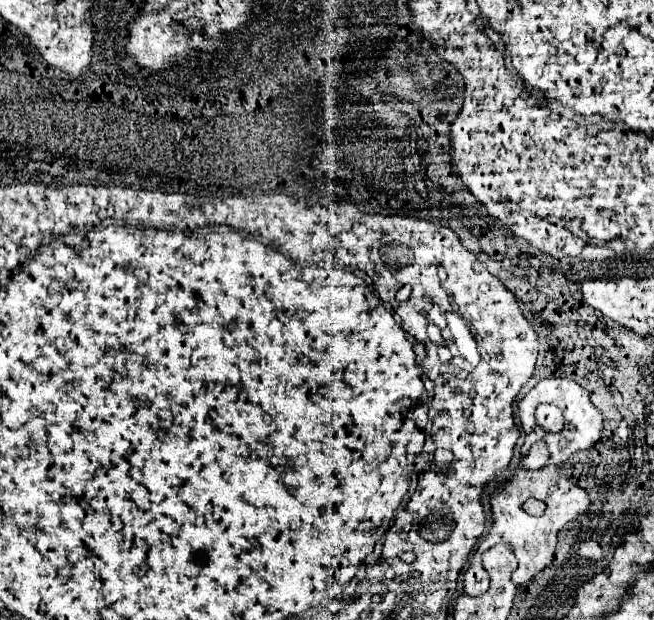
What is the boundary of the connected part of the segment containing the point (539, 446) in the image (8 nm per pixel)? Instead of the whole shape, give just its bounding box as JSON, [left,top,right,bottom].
[523,441,549,469]

